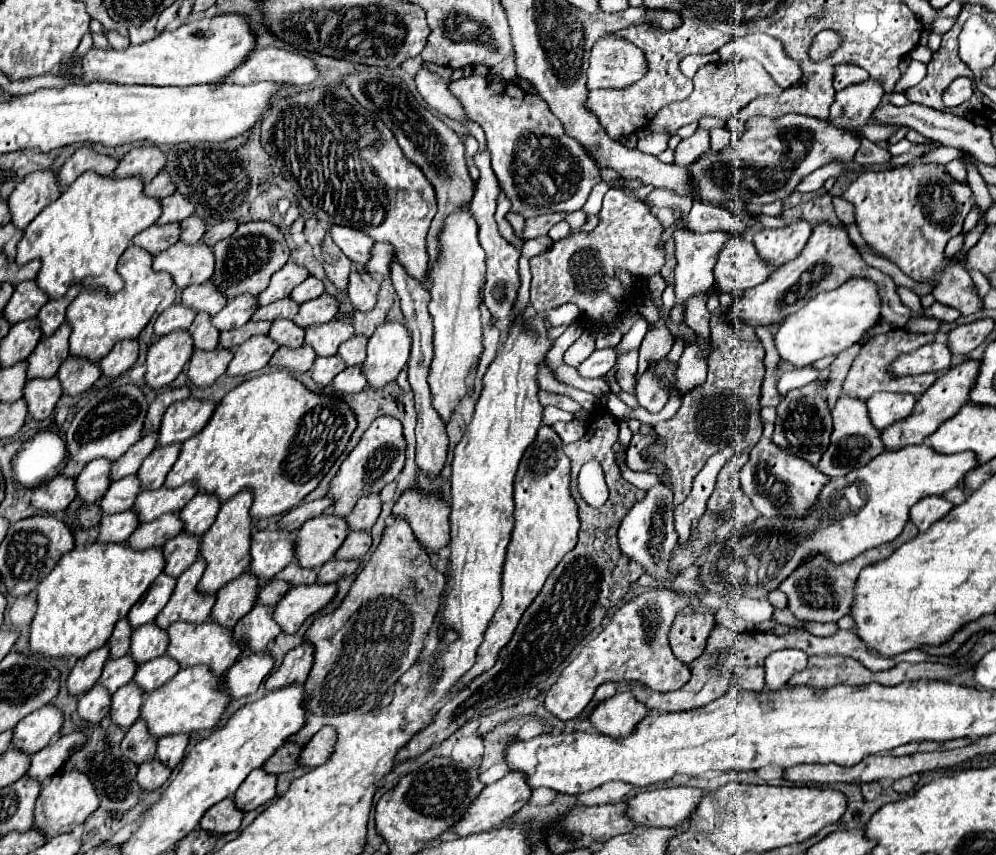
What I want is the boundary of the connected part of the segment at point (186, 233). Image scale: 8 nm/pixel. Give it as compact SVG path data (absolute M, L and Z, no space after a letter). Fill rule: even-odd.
M190 216L190 218L182 220L182 224L180 224L180 242L196 244L196 242L200 242L204 230L206 230L206 224L198 216Z

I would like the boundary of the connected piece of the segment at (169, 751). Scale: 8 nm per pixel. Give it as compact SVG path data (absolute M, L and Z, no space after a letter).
M172 734L172 736L162 736L156 742L156 758L168 766L170 770L180 764L184 758L184 750L188 746L188 734Z

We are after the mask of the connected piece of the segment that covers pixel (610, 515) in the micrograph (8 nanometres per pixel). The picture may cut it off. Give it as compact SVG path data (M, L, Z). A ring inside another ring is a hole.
M598 408L598 412L594 410L588 420L586 434L578 442L564 446L564 452L572 462L572 482L574 482L572 494L574 498L580 498L578 508L580 508L582 526L576 548L562 558L556 570L552 570L544 588L524 612L512 640L500 650L496 664L490 670L476 676L462 690L458 690L456 696L450 696L450 700L436 714L434 722L424 730L420 730L412 738L412 742L408 742L406 748L398 754L398 762L418 756L426 752L432 744L446 740L462 724L466 724L470 718L478 716L486 708L492 708L514 696L522 696L532 686L548 680L548 676L568 658L574 646L602 624L606 610L612 608L616 602L620 602L622 596L628 592L628 586L644 574L642 566L638 566L634 560L624 558L618 545L617 532L622 518L638 500L646 496L646 492L624 482L614 456L616 440L618 440L618 418L610 410ZM592 458L598 458L602 462L602 468L606 472L606 484L610 488L608 502L598 510L588 506L576 488L580 466Z

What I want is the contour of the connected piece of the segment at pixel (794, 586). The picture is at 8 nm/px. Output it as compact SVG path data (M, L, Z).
M908 522L902 530L902 534L892 540L892 542L886 542L882 546L876 546L874 550L866 550L862 552L858 558L852 558L850 562L844 562L844 564L832 564L826 556L822 554L816 554L816 556L810 556L806 558L806 562L802 562L782 584L780 584L780 590L788 596L788 608L790 612L798 618L798 620L808 620L808 622L838 622L842 616L848 614L848 610L852 608L852 602L854 602L854 586L856 586L856 580L860 576L860 572L874 564L874 562L880 562L880 560L886 560L896 548L900 548L904 542L912 540L918 536L918 528Z

